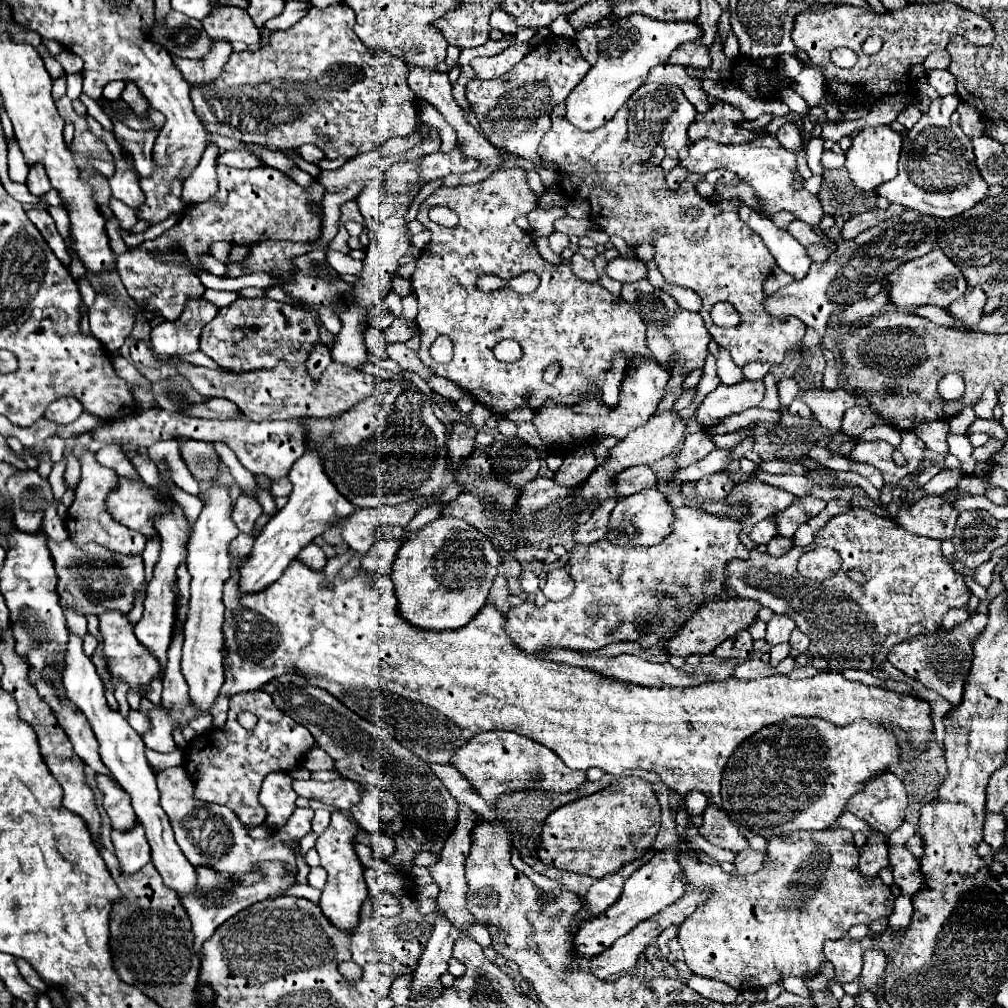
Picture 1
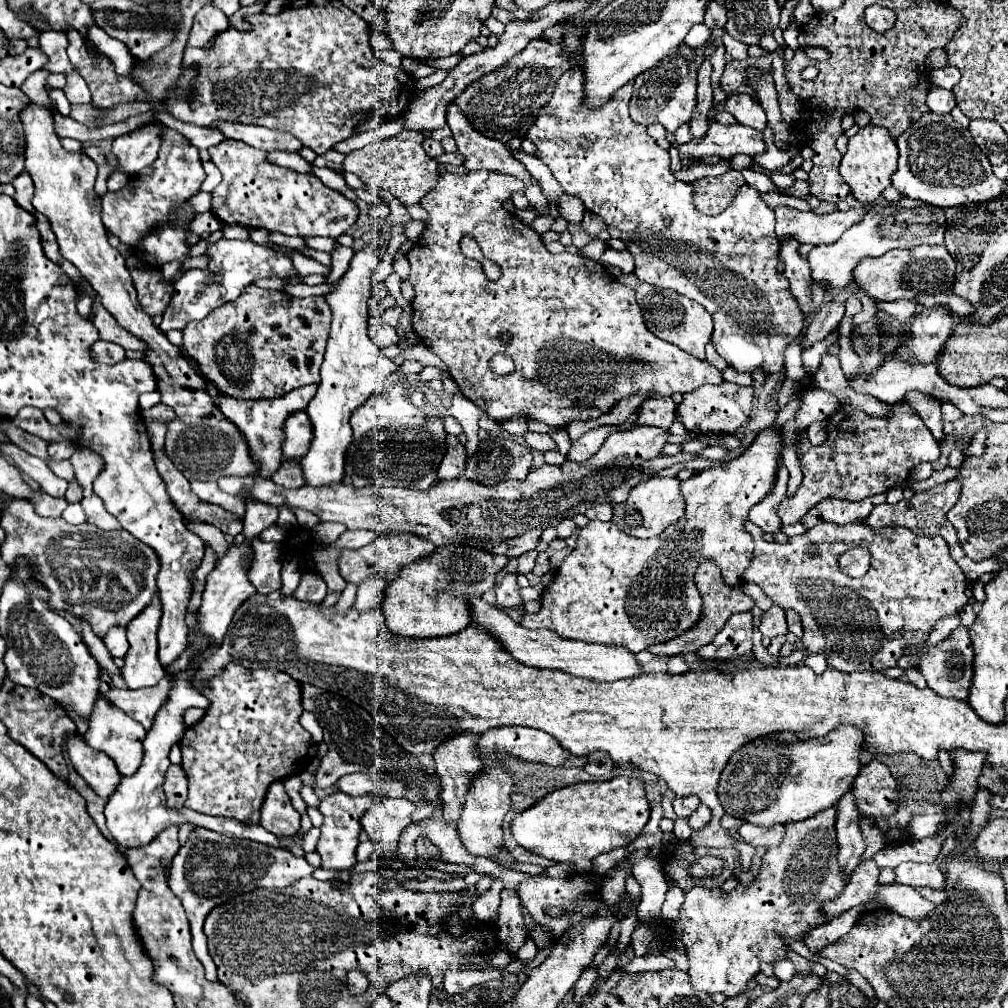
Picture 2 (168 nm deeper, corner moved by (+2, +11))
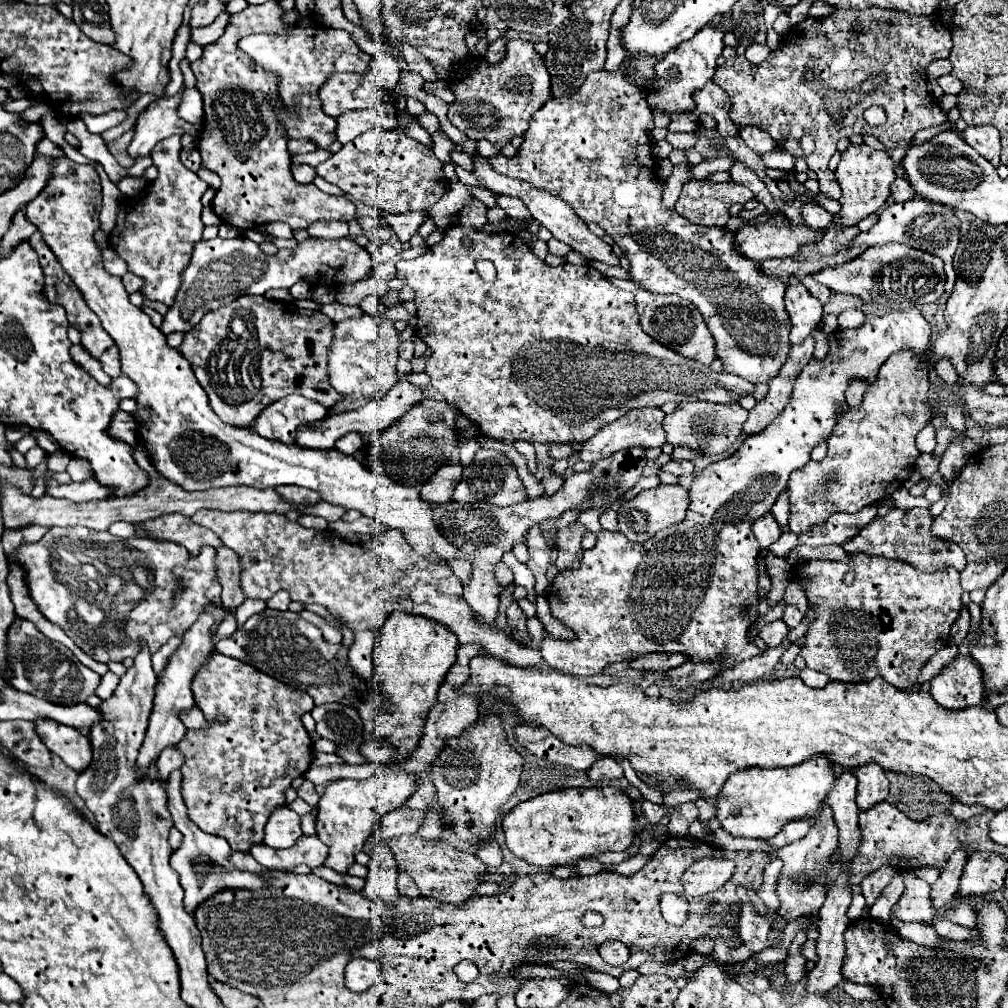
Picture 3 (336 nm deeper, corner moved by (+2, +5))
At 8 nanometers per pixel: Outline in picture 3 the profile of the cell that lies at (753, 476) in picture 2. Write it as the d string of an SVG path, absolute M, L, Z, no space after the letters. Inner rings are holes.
M910 308L910 310L896 310L896 312L888 312L884 316L876 316L876 314L866 314L866 320L862 326L858 328L850 328L850 330L836 330L828 336L828 344L830 344L830 350L826 354L826 360L810 360L806 364L806 368L800 372L800 376L796 378L794 382L794 390L790 394L790 402L786 404L786 408L772 420L772 424L768 428L764 428L762 432L754 434L754 436L748 436L742 446L728 458L724 460L718 460L718 462L712 462L706 470L702 470L692 488L690 488L690 506L688 506L688 516L686 520L682 520L682 524L676 524L676 526L670 526L662 532L658 532L658 538L654 540L648 540L646 544L634 544L630 542L626 536L622 536L622 532L606 532L602 530L596 538L596 546L590 548L590 550L584 550L584 556L582 556L582 564L578 570L564 570L560 572L554 582L548 586L546 590L546 600L550 602L550 610L552 614L566 622L574 632L576 632L576 638L574 640L554 640L550 634L546 634L546 638L540 642L540 654L544 658L544 662L562 672L562 674L572 674L572 676L592 676L592 674L598 674L602 672L604 666L612 664L612 662L622 662L622 660L634 660L638 656L644 656L648 652L680 652L684 656L688 656L690 662L718 662L722 668L734 668L736 664L748 660L748 658L754 658L754 656L760 656L762 650L752 642L750 638L750 630L754 626L754 622L758 620L758 552L760 552L760 546L758 546L758 540L756 536L752 534L750 526L762 518L766 512L770 512L772 504L776 502L776 498L780 496L780 492L786 488L788 484L788 478L794 470L802 468L804 464L810 462L810 452L816 444L820 444L822 440L826 440L832 432L832 428L836 426L836 418L838 414L846 408L846 400L844 400L844 392L848 388L848 380L864 380L864 382L874 382L876 376L878 376L878 370L880 366L894 354L894 352L900 352L900 350L912 350L914 354L922 354L926 352L926 348L930 346L930 334L932 334L932 324L920 314L918 308Z

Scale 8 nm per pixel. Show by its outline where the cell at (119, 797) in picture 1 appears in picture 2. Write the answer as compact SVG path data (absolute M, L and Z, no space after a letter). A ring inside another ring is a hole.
M70 736L66 742L68 742L68 756L76 772L100 798L104 800L110 798L110 794L114 794L118 782L122 780L114 762L106 754L92 750L86 742L78 740L78 736Z

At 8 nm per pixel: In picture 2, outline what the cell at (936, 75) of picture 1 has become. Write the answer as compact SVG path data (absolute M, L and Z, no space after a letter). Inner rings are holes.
M944 66L944 68L938 68L938 70L930 72L930 82L934 86L946 88L946 90L952 90L958 84L958 80L960 80L960 72L954 66Z

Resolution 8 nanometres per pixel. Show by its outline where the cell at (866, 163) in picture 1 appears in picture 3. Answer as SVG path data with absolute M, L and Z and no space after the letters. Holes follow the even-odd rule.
M866 144L850 146L842 154L842 160L840 160L834 174L836 174L836 180L838 180L840 188L842 188L842 196L838 200L842 204L842 210L838 214L834 214L832 228L856 226L862 218L882 210L882 206L886 204L886 200L890 196L890 184L896 180L892 158L886 152L874 150L874 148L866 146Z

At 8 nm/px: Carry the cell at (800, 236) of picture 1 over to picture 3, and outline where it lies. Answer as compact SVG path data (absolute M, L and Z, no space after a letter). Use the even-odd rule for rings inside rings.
M784 214L774 216L768 224L742 226L734 234L734 248L742 252L742 256L750 256L750 260L766 260L766 258L786 258L794 256L800 250L800 244L814 240L818 234L808 226L788 224Z

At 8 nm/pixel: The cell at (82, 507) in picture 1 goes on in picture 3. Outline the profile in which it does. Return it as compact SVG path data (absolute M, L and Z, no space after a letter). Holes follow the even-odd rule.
M72 458L66 472L70 474L72 480L86 480L92 476L92 468L90 468L88 460L80 460L80 458Z

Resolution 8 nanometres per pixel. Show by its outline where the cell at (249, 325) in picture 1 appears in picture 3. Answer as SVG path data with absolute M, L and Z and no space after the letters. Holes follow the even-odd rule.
M240 296L232 304L204 314L200 324L184 334L184 342L178 352L192 364L194 376L210 398L214 414L230 426L250 428L258 414L288 394L306 396L324 408L334 408L342 396L334 392L326 376L326 356L332 344L334 328L332 320L320 310L306 310L306 314L292 302L274 302L264 296Z

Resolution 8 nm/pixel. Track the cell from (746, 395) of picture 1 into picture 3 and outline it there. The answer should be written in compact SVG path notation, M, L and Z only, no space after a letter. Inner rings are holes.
M682 402L676 406L672 414L666 414L662 428L666 432L666 442L676 446L684 446L706 456L726 452L736 438L742 434L742 424L746 422L748 412L740 404L712 404L712 402Z

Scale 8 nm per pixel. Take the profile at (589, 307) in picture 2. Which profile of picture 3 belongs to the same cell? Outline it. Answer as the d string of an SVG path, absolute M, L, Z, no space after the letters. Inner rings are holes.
M472 200L462 212L462 218L458 220L456 226L452 226L446 234L444 240L436 246L430 246L422 256L414 260L400 260L398 266L398 278L410 286L416 292L416 306L418 306L418 324L416 324L416 334L428 344L430 356L426 360L426 374L430 376L430 386L436 388L446 402L454 404L466 418L470 418L484 436L494 438L498 442L514 444L516 440L526 440L534 446L536 450L536 462L538 466L544 466L550 462L548 456L548 446L550 444L570 444L578 446L586 442L590 436L594 436L604 424L614 422L616 418L624 416L628 410L634 408L646 408L646 406L662 406L666 402L686 402L686 400L706 400L706 402L716 402L716 404L736 404L738 398L752 394L754 384L748 380L742 380L740 376L728 374L728 372L714 372L710 366L698 364L694 360L688 360L674 352L672 348L666 348L664 344L658 344L654 338L650 338L638 322L638 312L636 312L636 302L630 292L614 288L606 276L602 276L598 270L592 266L574 266L574 264L562 264L558 268L548 266L542 262L538 256L534 256L530 244L526 244L518 234L514 232L504 232L504 234L486 234L478 232L478 226L484 226L488 222L486 218L486 206L480 200ZM464 240L470 240L470 246L464 246ZM476 260L492 260L496 266L496 278L494 282L484 282L478 272L476 272Z

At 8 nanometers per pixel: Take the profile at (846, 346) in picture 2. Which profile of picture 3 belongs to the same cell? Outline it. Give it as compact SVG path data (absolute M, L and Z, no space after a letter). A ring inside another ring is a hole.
M850 380L850 386L846 390L846 404L852 406L852 408L858 408L860 402L862 402L864 390L866 390L866 382L862 382L862 380Z

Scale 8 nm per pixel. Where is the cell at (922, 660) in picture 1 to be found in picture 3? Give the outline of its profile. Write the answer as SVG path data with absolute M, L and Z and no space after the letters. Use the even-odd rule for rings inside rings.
M958 656L942 674L930 682L932 698L948 708L962 710L984 702L984 680L982 670L970 656Z

